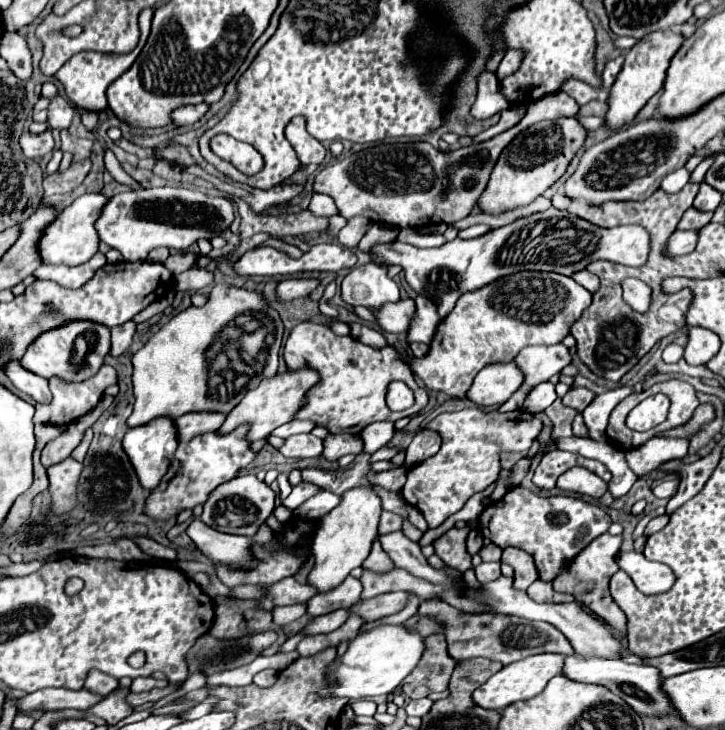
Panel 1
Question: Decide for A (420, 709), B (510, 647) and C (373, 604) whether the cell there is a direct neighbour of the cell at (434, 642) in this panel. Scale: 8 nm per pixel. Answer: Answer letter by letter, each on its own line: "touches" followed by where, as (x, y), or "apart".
A: touches (416, 698)
B: touches (447, 650)
C: apart

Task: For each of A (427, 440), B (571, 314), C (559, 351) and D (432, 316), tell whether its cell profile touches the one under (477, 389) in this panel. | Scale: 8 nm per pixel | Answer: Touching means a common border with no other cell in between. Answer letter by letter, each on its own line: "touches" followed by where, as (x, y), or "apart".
A: apart
B: touches (484, 367)
C: touches (521, 384)
D: apart

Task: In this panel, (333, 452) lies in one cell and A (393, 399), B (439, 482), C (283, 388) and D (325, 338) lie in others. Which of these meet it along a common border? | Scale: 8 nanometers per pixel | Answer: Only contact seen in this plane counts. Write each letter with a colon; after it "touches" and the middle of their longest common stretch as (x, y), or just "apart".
A: apart
B: apart
C: apart
D: touches (337, 433)

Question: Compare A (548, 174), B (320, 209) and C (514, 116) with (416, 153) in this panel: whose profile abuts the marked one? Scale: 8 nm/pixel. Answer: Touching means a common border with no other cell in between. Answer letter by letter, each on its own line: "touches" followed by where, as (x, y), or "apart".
A: touches (510, 141)
B: touches (331, 197)
C: touches (503, 132)

